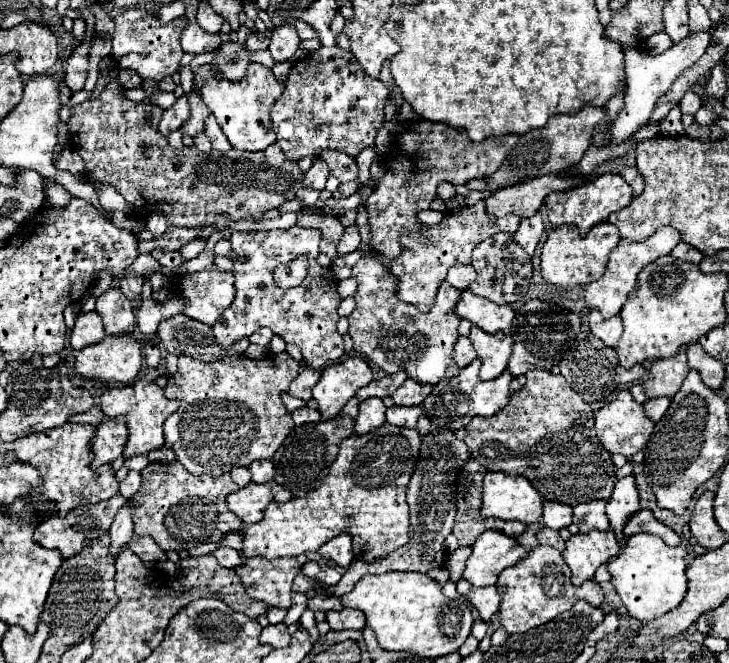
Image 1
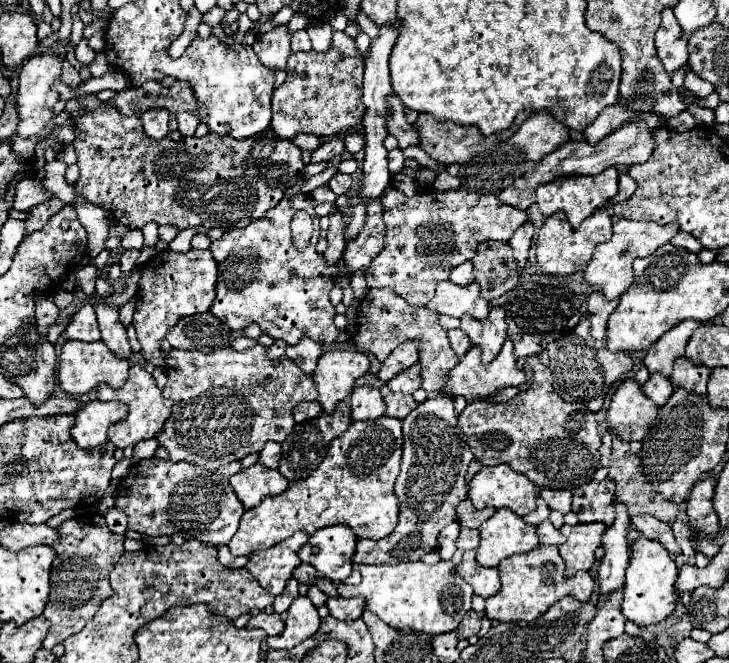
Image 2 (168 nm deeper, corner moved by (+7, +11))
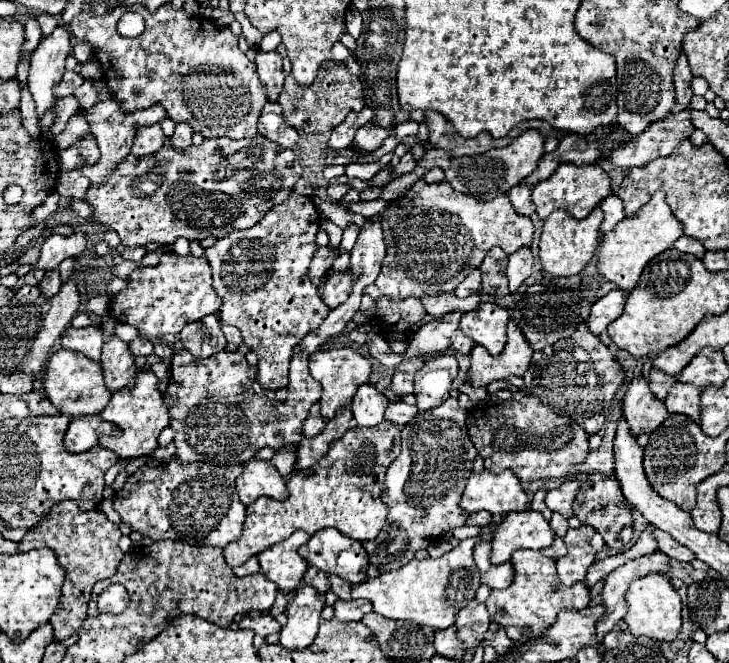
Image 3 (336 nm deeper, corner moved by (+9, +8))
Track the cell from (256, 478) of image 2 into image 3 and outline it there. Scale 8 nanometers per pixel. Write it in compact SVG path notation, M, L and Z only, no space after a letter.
M251 459L245 463L243 473L237 477L237 493L245 505L267 495L271 499L287 499L287 487L283 475L271 465L271 461Z

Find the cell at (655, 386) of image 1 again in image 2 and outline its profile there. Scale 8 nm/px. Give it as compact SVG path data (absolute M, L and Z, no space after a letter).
M685 320L679 326L671 328L667 336L661 336L651 348L647 350L645 356L645 366L649 372L659 372L663 376L671 376L673 372L673 362L685 354L685 346L691 338L691 334L699 328L701 324L697 320Z

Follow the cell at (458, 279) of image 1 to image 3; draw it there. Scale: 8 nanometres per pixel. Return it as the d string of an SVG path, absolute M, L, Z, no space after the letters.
M473 269L463 283L457 285L457 289L453 291L457 297L467 297L467 295L473 295L473 293L479 293L479 285L481 285L481 273L479 269Z

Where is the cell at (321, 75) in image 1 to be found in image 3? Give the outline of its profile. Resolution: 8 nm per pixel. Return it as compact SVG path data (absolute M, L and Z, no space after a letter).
M325 61L321 63L317 77L311 85L303 87L299 85L293 75L289 73L283 85L283 91L279 95L279 105L283 107L283 119L287 121L289 127L295 127L307 135L319 135L319 133L327 133L333 127L337 127L339 123L343 123L343 119L347 117L347 113L359 113L365 107L363 95L361 95L361 81L359 77L351 75L347 65L335 63L335 61Z

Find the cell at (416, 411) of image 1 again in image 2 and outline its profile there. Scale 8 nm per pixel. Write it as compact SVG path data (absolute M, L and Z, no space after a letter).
M389 392L385 396L385 402L387 402L387 416L391 418L399 418L403 420L411 410L417 408L417 402L413 400L411 394L397 394L397 392Z

